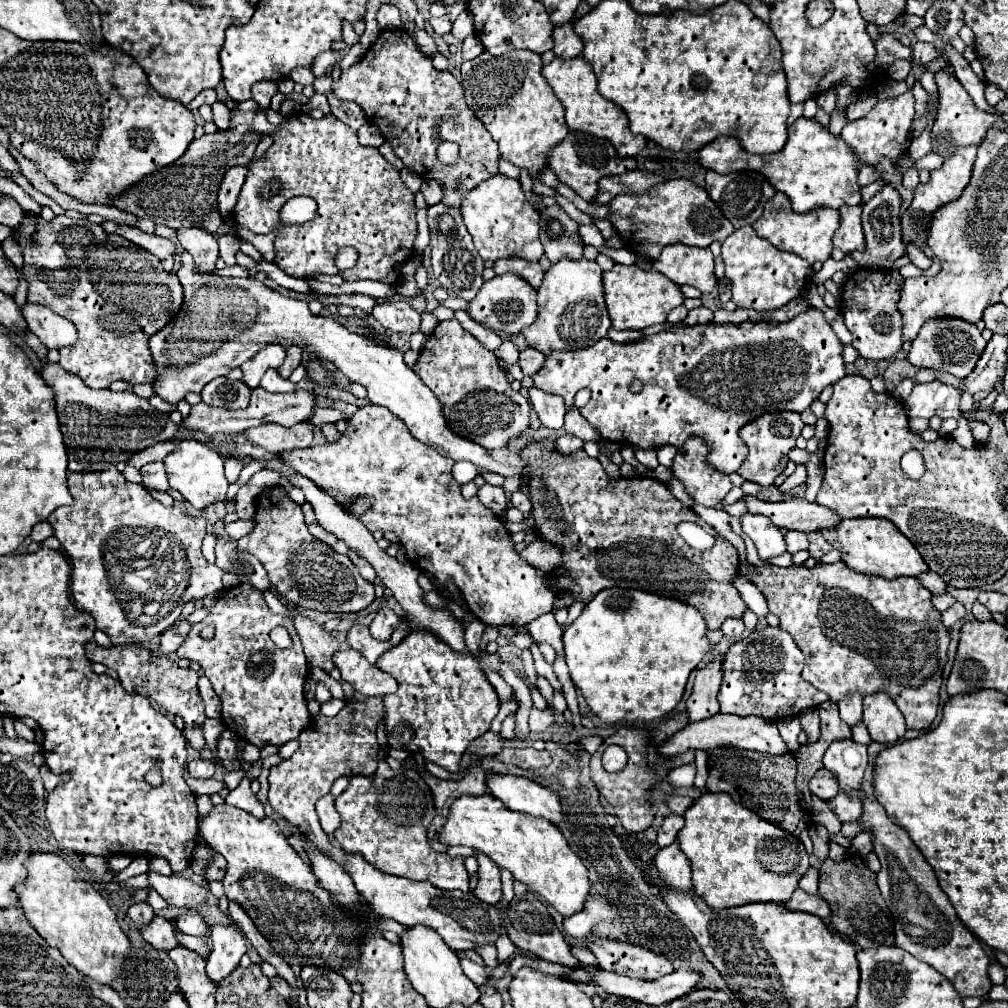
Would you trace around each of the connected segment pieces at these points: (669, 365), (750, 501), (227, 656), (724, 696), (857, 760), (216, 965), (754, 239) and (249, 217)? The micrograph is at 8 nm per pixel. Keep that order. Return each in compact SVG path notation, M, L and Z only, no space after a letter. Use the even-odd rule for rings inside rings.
M811 308L783 324L695 324L645 336L633 344L619 344L611 338L603 338L583 350L549 354L543 368L533 376L533 382L535 388L543 392L563 396L567 410L575 408L575 394L581 388L589 388L591 400L579 408L579 412L603 440L619 446L631 444L633 448L659 448L665 444L681 448L687 438L703 438L709 446L707 464L723 474L731 474L743 464L747 454L747 444L739 438L739 430L765 412L803 412L809 408L825 386L845 376L841 350L843 346L825 316L817 308ZM635 380L643 382L643 390L637 394L631 392L631 382Z
M743 496L747 504L747 512L767 516L775 526L785 530L801 530L815 532L825 528L835 528L841 524L841 516L831 512L831 508L823 508L821 504L807 502L805 498L787 498L783 502L765 502L757 496Z
M239 584L239 586L229 588L229 590L223 590L221 598L211 608L209 616L205 620L201 620L199 624L193 624L187 640L177 650L177 656L193 660L201 666L201 672L209 678L209 682L213 684L213 690L221 698L221 718L223 718L225 726L235 736L239 736L247 742L253 742L259 748L265 744L281 746L281 744L297 738L301 734L301 730L311 722L311 714L307 710L307 702L305 702L305 694L303 694L303 686L305 686L305 678L307 678L307 660L305 660L305 654L301 648L299 634L295 632L291 618L273 614L269 610L269 606L265 604L263 596L249 584ZM205 626L215 628L215 636L211 640L201 638L201 630ZM275 626L285 626L289 630L289 634L293 638L291 648L279 650L271 642L269 632Z
M781 628L753 630L737 640L723 662L723 682L719 690L721 712L735 712L737 716L761 716L767 720L781 720L797 716L805 708L817 708L829 696L801 678L805 656L793 642L791 634Z
M853 740L833 742L823 756L823 766L837 774L841 790L855 790L861 786L861 778L867 766L867 746Z
M217 924L211 930L213 950L207 960L207 974L211 980L219 982L229 976L239 966L241 956L247 952L247 940L235 926Z
M743 226L727 236L721 248L721 256L725 262L725 278L731 282L731 300L739 308L749 308L761 314L779 310L793 298L799 298L811 272L811 264L791 252L777 250L767 240L759 238L751 226Z
M257 112L253 120L255 132L269 132L273 136L273 146L265 152L261 160L255 160L249 166L243 190L239 194L239 202L233 210L233 218L237 224L247 226L255 234L271 232L279 222L281 206L293 196L309 196L317 202L317 214L311 222L289 226L281 230L275 240L275 264L289 276L295 278L313 278L315 274L339 274L341 270L335 264L335 256L341 248L351 246L357 250L359 258L353 268L343 270L345 280L377 280L385 284L393 284L399 280L397 264L409 260L413 254L413 240L417 232L415 220L415 202L411 190L401 182L399 170L395 170L373 146L361 146L357 142L357 132L337 120L335 116L323 116L321 120L311 118L309 114L293 114L287 118L283 128L275 128L265 120L263 112ZM271 182L279 184L279 192L269 198L263 198L261 190Z

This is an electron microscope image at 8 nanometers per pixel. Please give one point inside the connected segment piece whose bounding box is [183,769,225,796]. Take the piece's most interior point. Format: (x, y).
(208, 786)

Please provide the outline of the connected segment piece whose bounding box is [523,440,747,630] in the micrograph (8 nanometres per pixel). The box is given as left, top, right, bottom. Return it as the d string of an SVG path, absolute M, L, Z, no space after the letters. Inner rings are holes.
M551 440L529 444L523 454L525 460L533 464L533 472L529 474L533 480L527 484L531 488L537 532L543 540L559 544L565 550L561 568L551 576L567 574L571 580L547 580L555 592L571 592L575 600L589 602L597 592L613 586L645 590L695 606L703 614L709 630L719 630L727 618L743 618L747 604L741 600L737 588L733 586L733 580L739 572L735 546L725 538L717 538L715 546L705 552L691 548L675 530L679 522L691 522L691 510L671 494L667 484L649 476L609 480L599 460L589 458L585 450L561 456L555 452Z

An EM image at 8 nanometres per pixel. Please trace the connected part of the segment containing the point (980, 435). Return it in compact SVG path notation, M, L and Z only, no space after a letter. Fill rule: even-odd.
M968 421L968 423L977 443L982 443L988 440L990 428L987 424L977 421Z

